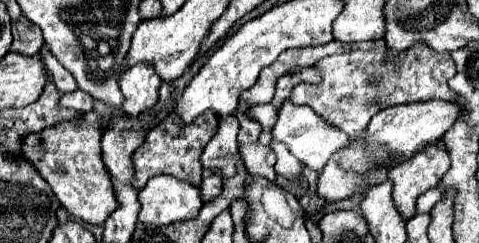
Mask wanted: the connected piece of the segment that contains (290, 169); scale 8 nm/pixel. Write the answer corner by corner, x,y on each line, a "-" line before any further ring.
271,142
271,148
275,150
275,156
277,156
275,170
285,178
299,178
303,172
303,164
299,164
299,160
295,160
295,156
291,156
287,148
281,148
279,142

